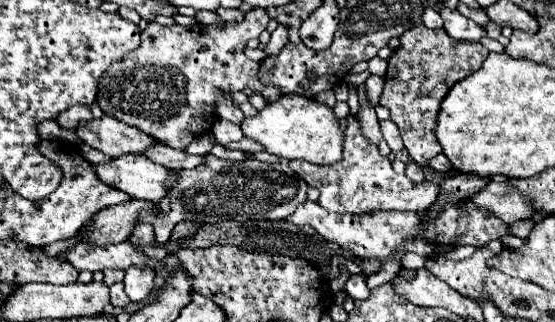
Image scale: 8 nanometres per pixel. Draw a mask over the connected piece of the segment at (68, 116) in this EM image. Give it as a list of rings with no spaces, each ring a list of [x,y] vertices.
[[[75,104],[75,106],[71,106],[71,108],[63,110],[63,112],[59,112],[53,120],[55,120],[61,128],[65,128],[65,130],[75,130],[79,120],[89,120],[89,118],[93,118],[91,110],[89,110],[87,106]]]

